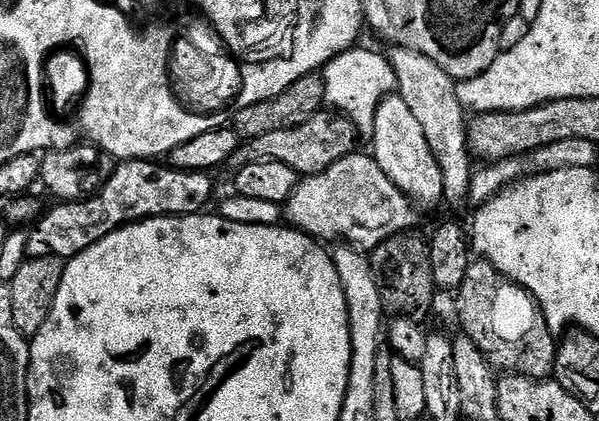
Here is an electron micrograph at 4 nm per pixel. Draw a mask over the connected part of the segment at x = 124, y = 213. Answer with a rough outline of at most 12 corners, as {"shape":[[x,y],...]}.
{"shape":[[121,162],[35,220],[28,255],[65,261],[141,219],[199,215],[211,174]]}

